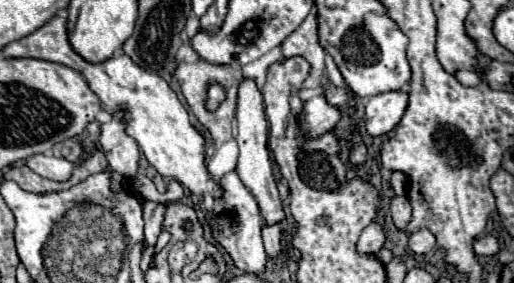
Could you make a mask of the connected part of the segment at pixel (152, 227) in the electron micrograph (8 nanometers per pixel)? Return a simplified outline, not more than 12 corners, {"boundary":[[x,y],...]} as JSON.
{"boundary":[[144,202],[146,246],[160,236],[166,204]]}

